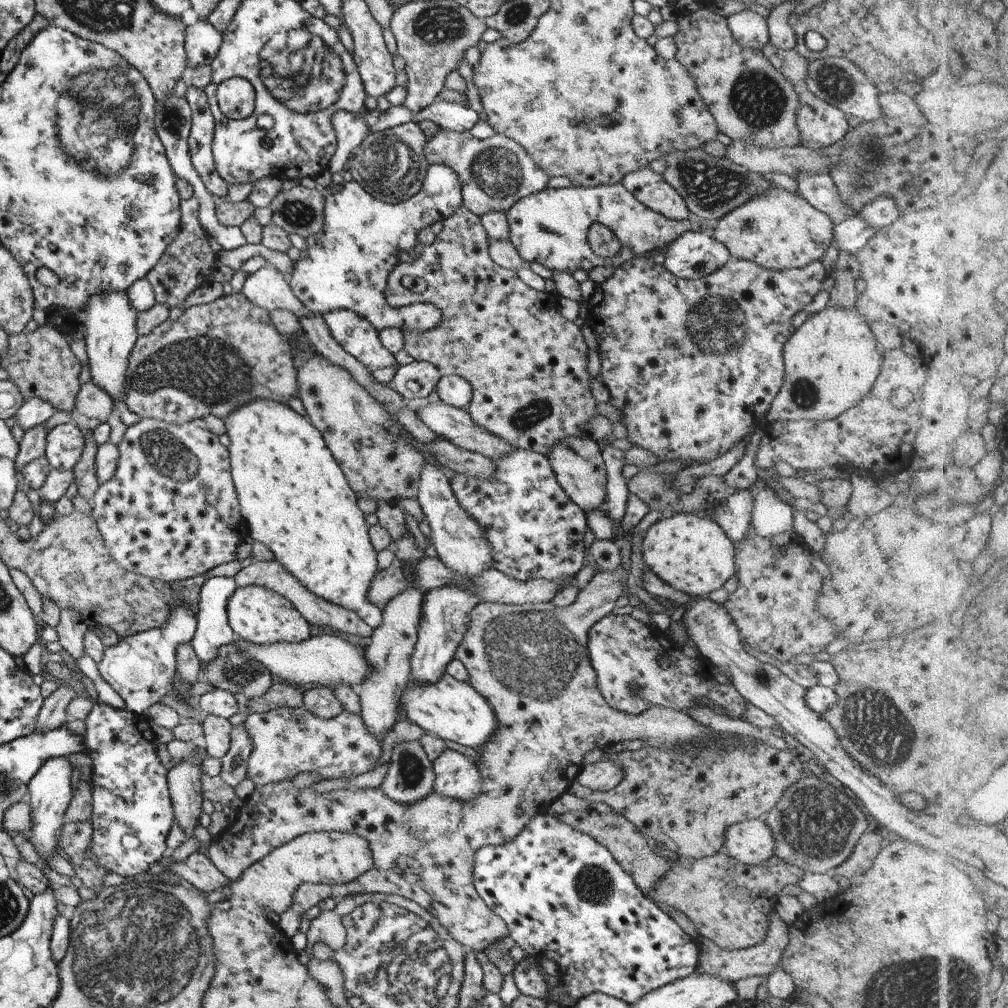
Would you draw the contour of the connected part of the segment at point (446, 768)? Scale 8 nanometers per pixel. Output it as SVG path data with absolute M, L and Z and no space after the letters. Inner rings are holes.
M445 749L432 762L432 771L432 790L441 796L466 803L480 791L480 776L475 763L451 749Z

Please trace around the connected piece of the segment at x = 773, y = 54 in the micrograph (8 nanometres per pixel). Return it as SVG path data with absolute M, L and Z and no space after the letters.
M767 43L761 50L769 64L778 70L789 83L799 84L807 78L808 62L794 49L784 51Z

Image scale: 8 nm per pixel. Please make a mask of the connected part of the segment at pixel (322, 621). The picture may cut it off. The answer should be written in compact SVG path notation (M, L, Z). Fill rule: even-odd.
M253 560L250 565L240 569L234 575L234 581L237 587L244 587L247 585L257 585L263 588L268 588L281 596L284 596L295 610L309 623L316 625L323 625L338 630L340 633L347 633L348 635L358 636L366 641L369 640L372 628L367 626L355 612L347 610L342 606L327 602L312 592L309 592L294 576L291 576L284 566L279 562L273 561L257 561Z

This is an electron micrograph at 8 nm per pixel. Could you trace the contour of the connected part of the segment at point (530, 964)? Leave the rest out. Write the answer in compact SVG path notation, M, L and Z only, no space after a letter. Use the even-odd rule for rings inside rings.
M525 956L514 965L512 976L517 990L524 995L533 996L533 998L546 997L546 990L549 988L545 985L543 972L537 964L537 959L531 956Z

